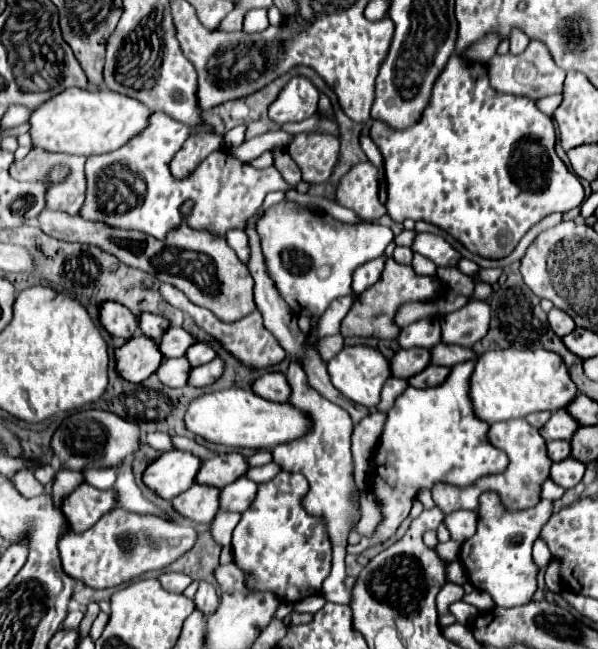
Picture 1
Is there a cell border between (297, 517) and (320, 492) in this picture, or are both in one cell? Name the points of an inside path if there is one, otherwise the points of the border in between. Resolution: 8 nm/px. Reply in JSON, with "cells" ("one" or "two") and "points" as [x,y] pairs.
{"cells":"two","points":[[287,470],[299,473],[307,478],[310,490],[304,497],[303,506],[311,516],[324,522],[324,527],[326,527],[327,534],[331,540]]}

